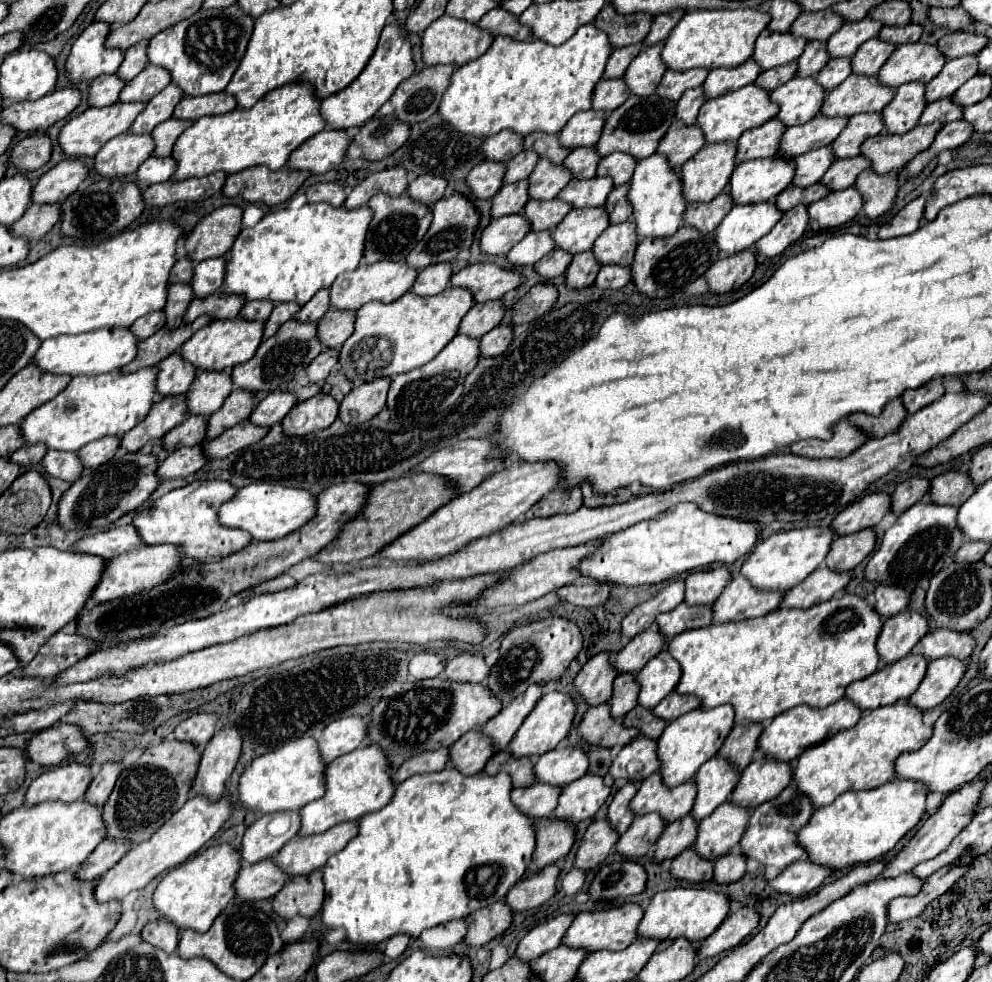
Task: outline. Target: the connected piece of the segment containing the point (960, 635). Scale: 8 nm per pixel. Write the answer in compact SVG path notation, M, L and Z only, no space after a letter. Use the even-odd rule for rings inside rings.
M936 628L928 632L914 648L912 654L924 654L928 660L942 656L968 658L976 646L976 638L970 632L956 632L950 628ZM942 650L942 652L936 652Z

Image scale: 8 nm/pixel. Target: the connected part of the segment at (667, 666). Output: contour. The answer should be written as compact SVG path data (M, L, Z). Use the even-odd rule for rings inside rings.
M662 650L636 674L636 680L642 686L638 702L654 708L678 686L680 664L668 654L668 650Z

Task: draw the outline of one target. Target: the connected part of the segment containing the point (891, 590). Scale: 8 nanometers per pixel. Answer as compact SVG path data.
M880 584L874 592L876 596L876 612L882 616L882 618L890 618L902 610L906 610L908 602L910 602L910 594L900 586L892 586L892 584Z

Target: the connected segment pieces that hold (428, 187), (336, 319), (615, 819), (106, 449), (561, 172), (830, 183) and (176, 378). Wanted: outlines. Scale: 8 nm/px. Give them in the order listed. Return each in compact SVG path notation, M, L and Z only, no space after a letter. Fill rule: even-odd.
M422 174L418 176L410 186L408 186L408 194L428 206L436 204L442 196L444 196L444 190L446 190L448 182L446 178L442 176L434 176L434 174Z
M330 308L318 322L318 334L326 348L340 348L354 332L356 312Z
M628 782L626 786L622 786L616 792L616 796L608 808L608 820L620 834L624 834L630 828L632 820L636 818L634 812L630 810L630 800L636 796L636 790L638 790L638 784Z
M104 436L94 442L88 442L84 448L78 450L78 454L86 468L96 468L108 462L118 448L120 448L120 436Z
M542 158L536 170L530 174L530 198L550 200L572 180L572 172L564 170L562 164L552 164L552 160Z
M856 156L856 158L844 158L844 160L836 160L828 172L824 174L822 182L826 182L826 186L830 190L842 190L842 188L850 188L856 178L860 176L860 172L864 172L866 168L870 168L870 160Z
M174 352L172 356L168 356L166 360L162 360L158 364L160 372L158 372L158 394L160 396L172 396L172 394L184 394L192 380L196 378L196 366L186 362L180 352Z

